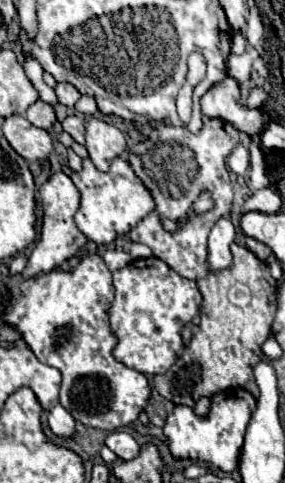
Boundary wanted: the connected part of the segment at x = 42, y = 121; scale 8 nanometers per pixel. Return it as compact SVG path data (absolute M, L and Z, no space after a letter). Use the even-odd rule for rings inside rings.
M36 101L28 107L26 111L26 119L34 125L34 127L40 127L40 129L52 129L54 121L56 121L56 115L54 115L54 107L52 105L46 105L44 101Z

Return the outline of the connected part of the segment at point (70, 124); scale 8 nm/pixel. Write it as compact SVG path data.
M66 117L64 121L60 121L60 125L76 143L84 143L84 123L80 117Z

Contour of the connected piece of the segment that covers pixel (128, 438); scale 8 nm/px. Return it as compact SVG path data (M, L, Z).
M116 431L116 433L110 433L106 437L106 445L124 461L130 461L138 455L140 447L138 443L134 441L134 437L130 433L124 433L124 431Z

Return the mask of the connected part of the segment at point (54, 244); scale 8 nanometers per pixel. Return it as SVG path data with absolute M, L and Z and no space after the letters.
M58 171L38 191L40 191L40 199L42 199L42 227L40 227L40 239L36 241L36 247L32 249L26 269L24 269L24 275L28 275L28 277L56 269L62 261L76 255L78 249L84 247L84 243L86 243L86 237L82 233L78 233L78 227L74 225L74 219L72 219L80 205L80 193L74 187L74 183L70 181L70 177L62 171Z

